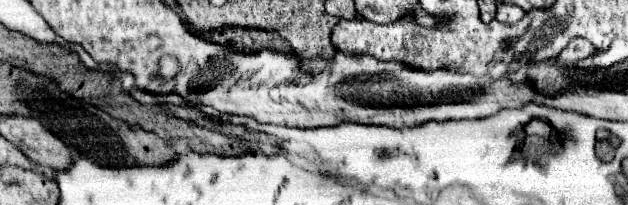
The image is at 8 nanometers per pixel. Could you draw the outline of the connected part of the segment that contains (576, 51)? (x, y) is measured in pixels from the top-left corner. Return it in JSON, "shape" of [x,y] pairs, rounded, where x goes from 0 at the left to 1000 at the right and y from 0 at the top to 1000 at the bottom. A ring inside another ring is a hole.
{"shape":[[[917,180],[917,190],[911,190],[911,200],[898,229],[898,249],[892,259],[889,298],[892,298],[895,317],[911,317],[911,307],[917,307],[917,298],[927,298],[927,288],[946,268],[946,259],[949,259],[949,229],[943,229],[943,210],[936,210],[936,200],[927,190],[927,180]]]}

